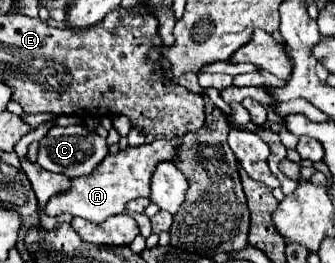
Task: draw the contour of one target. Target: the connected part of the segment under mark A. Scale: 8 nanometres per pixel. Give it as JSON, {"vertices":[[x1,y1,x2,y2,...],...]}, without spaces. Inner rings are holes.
{"vertices":[[156,140,150,144,140,146,128,146,126,150,120,150,118,154,108,154,94,170,92,174,86,174,82,178,72,178,72,186,68,192,58,194,50,198,50,202,42,208,46,216,60,216,64,212,70,212,72,216,86,218,90,222,104,222,110,216,122,214,126,202,142,196,150,196,150,176,158,162,172,160,174,150,180,144,180,140]]}

